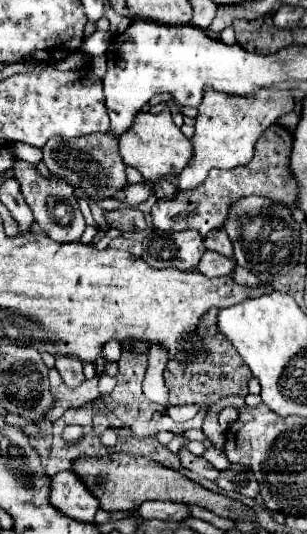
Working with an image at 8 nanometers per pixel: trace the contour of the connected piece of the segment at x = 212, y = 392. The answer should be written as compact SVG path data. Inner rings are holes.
M210 309L198 325L198 335L204 343L204 349L208 351L210 357L206 359L198 359L194 363L176 363L170 361L164 370L164 382L168 387L168 403L170 405L192 405L192 403L200 403L202 409L210 407L212 403L216 403L222 397L246 397L248 395L248 381L252 377L250 369L246 363L242 363L242 357L236 353L236 349L230 345L228 339L224 339L224 335L220 333L218 325L216 325L216 317L218 317L218 309Z

